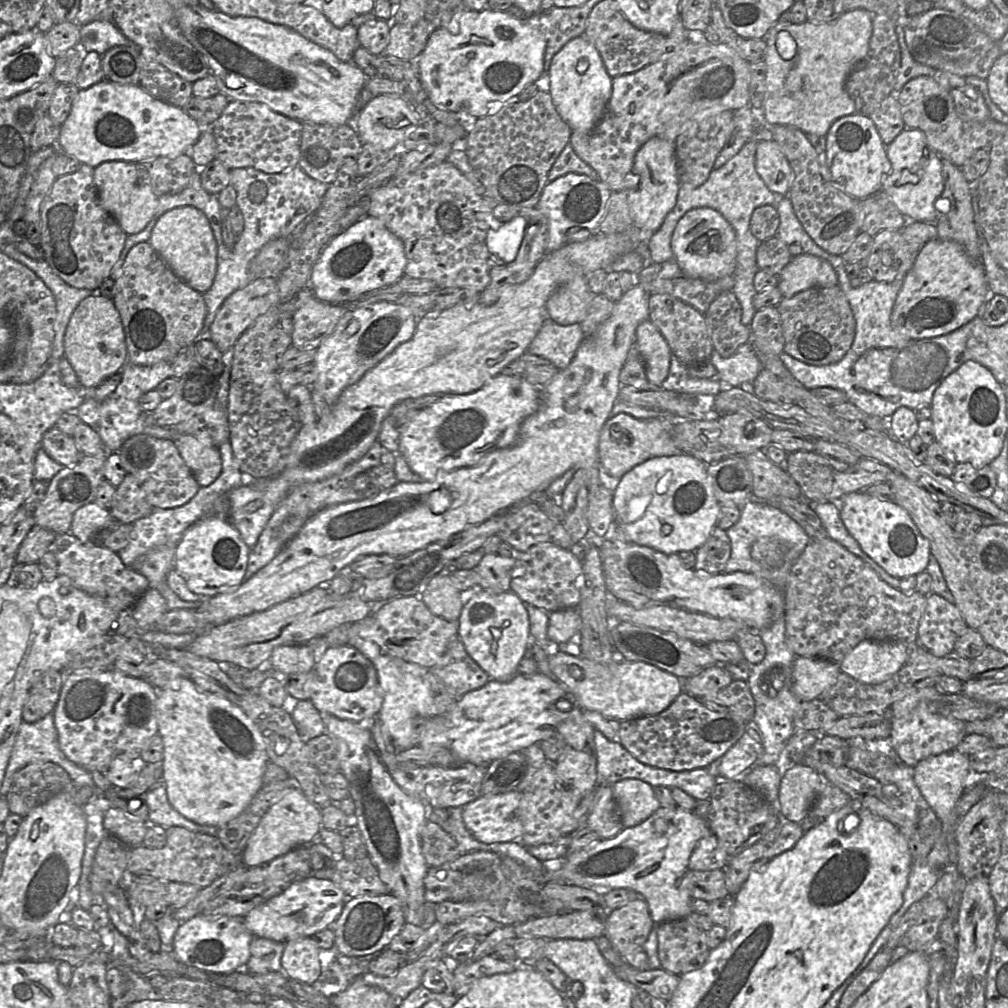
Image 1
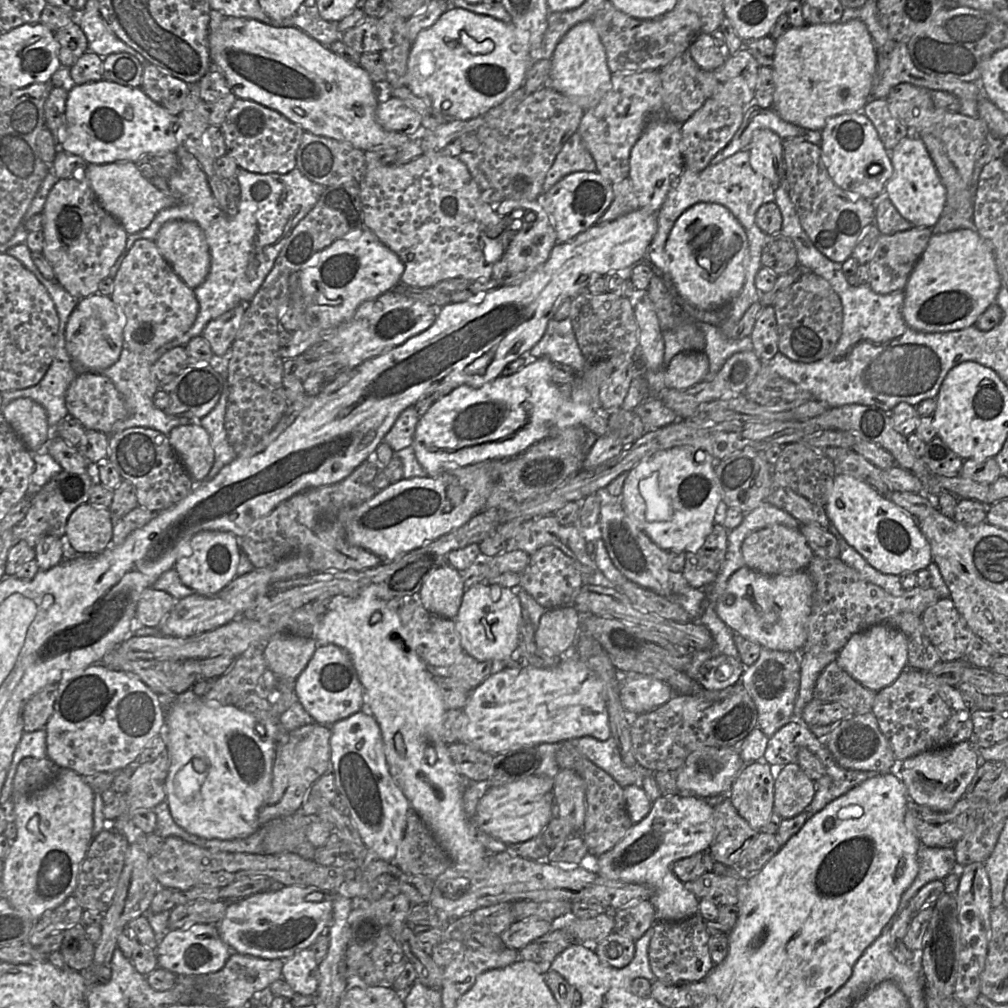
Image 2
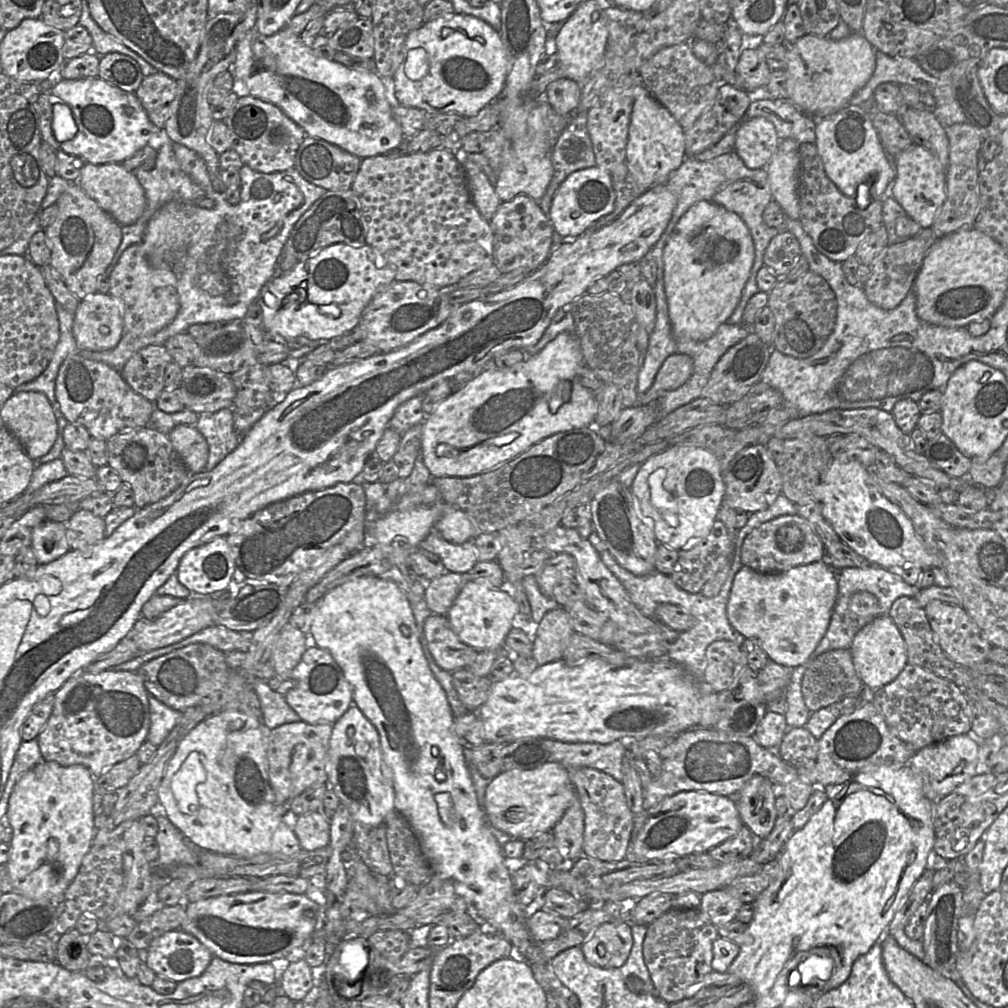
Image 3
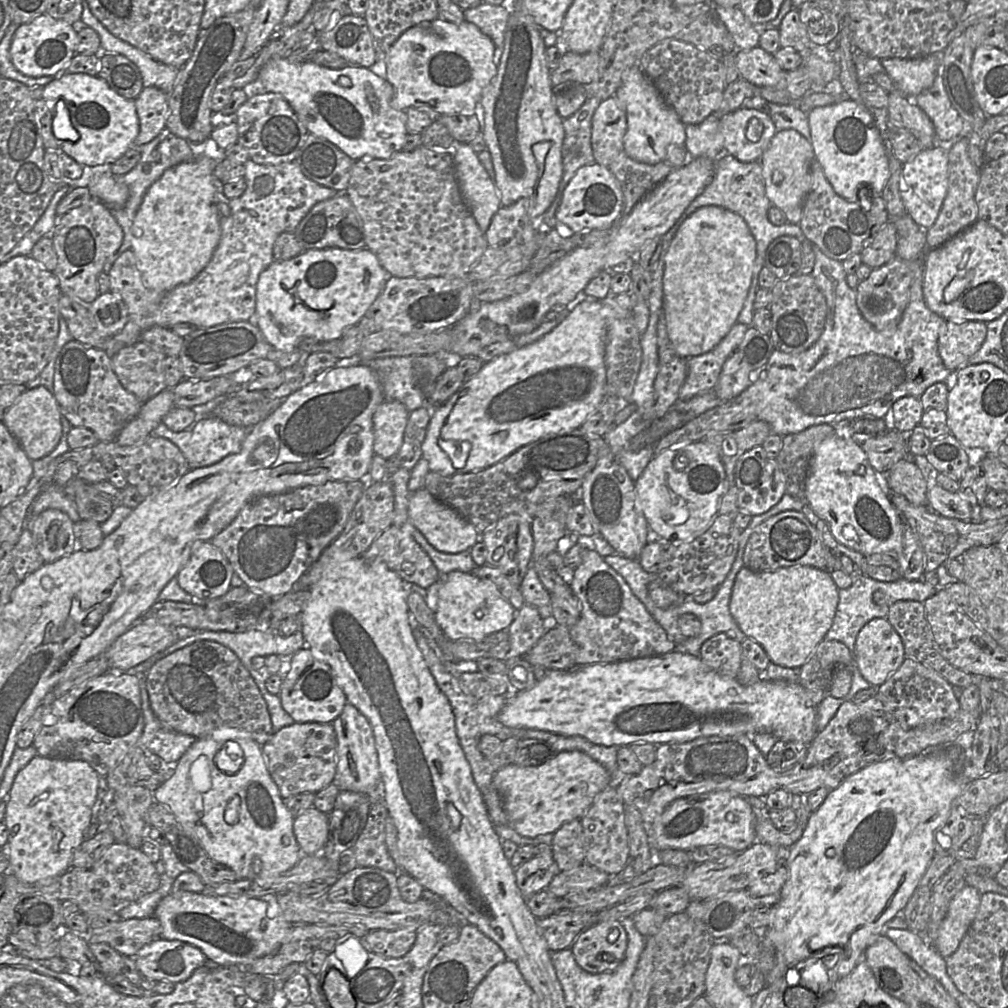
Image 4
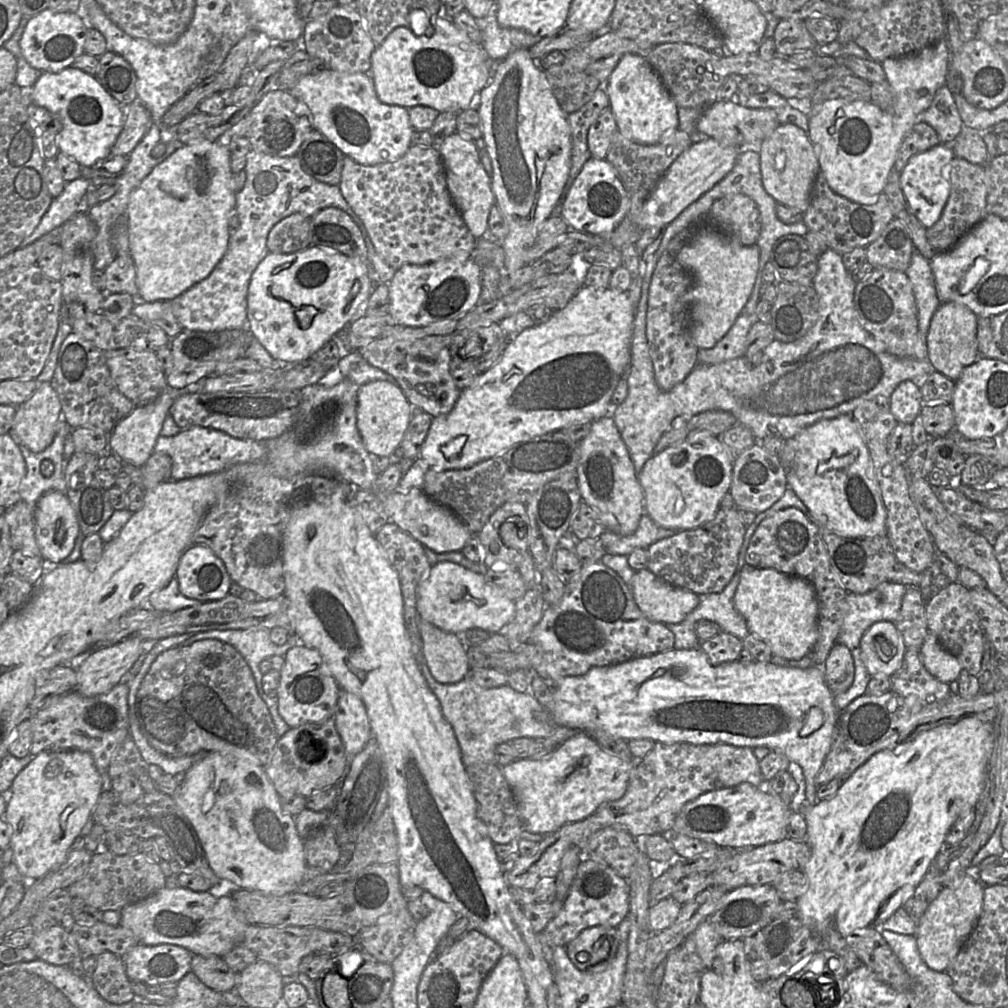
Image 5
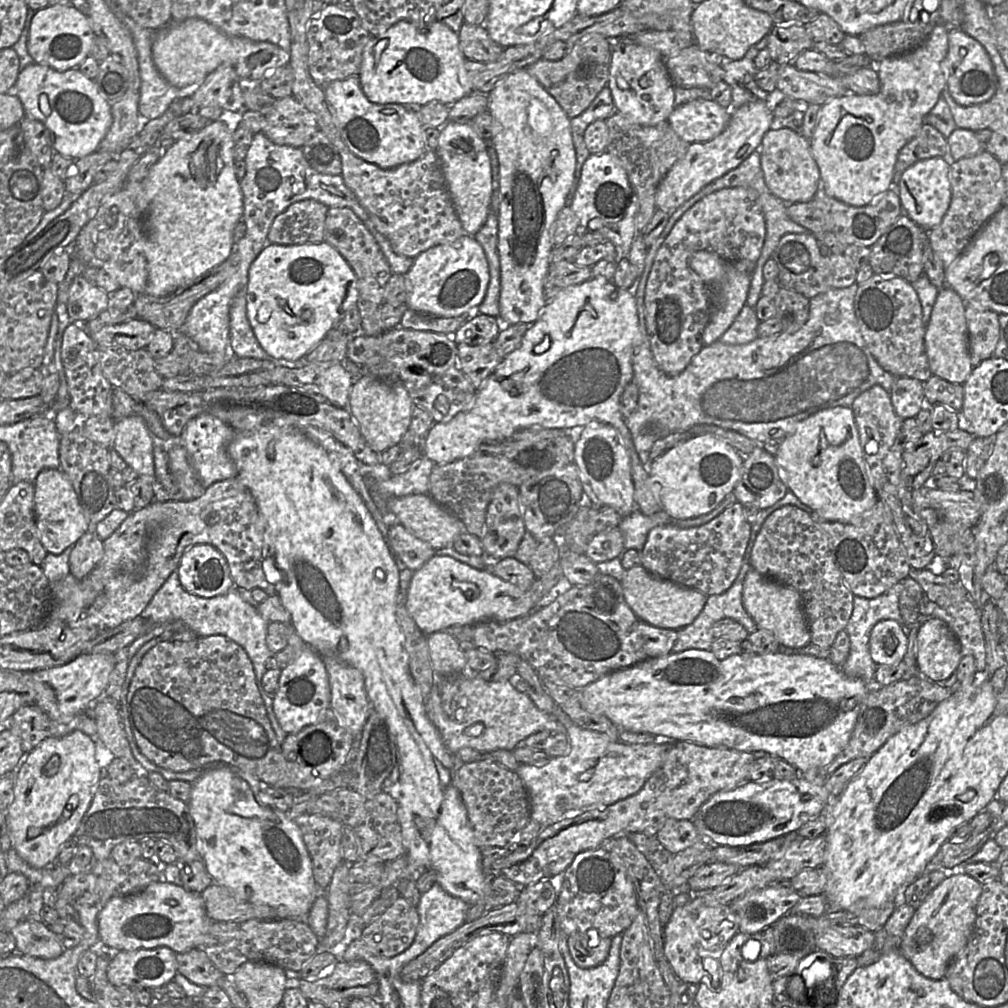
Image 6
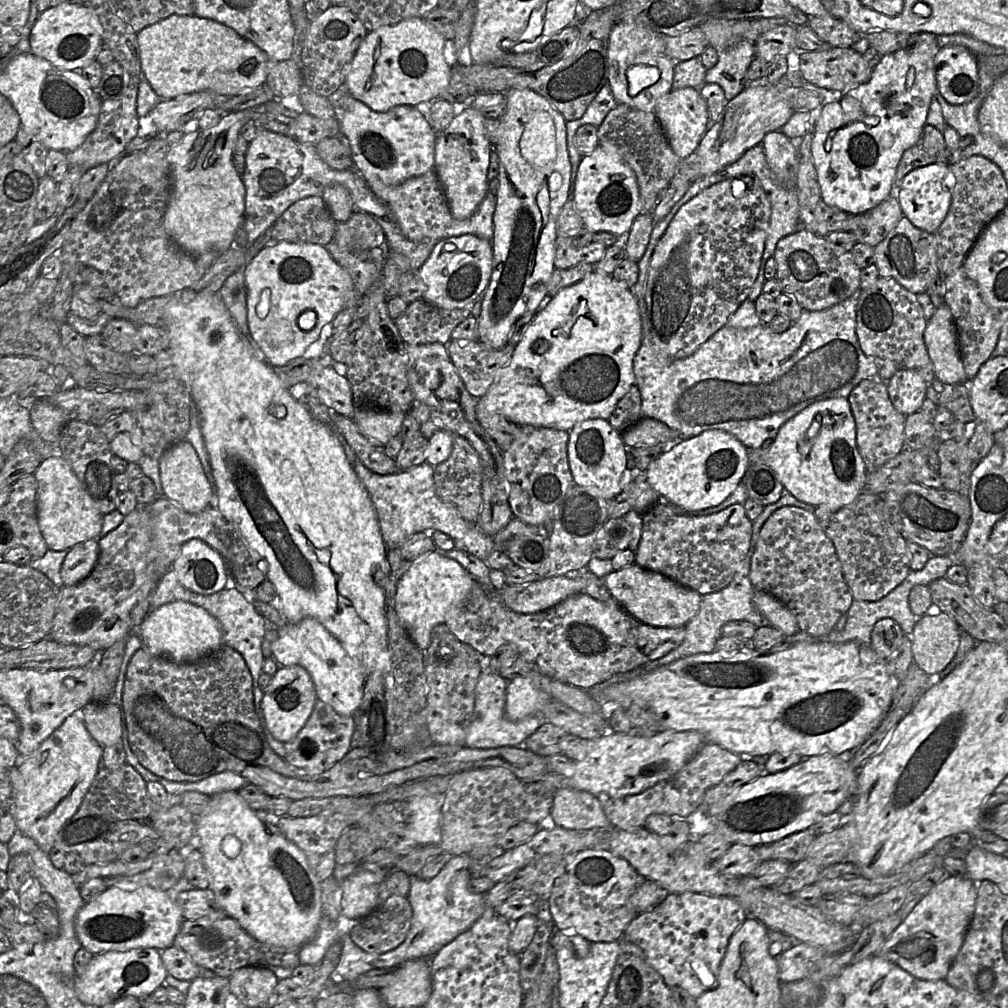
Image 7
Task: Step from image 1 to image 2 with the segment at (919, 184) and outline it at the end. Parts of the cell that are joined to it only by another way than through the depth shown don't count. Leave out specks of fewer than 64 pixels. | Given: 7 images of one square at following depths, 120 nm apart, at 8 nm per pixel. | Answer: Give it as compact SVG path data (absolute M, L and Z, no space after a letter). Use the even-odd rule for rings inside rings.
M909 135L890 151L893 175L885 186L884 195L898 212L915 227L933 228L946 204L946 188L923 141Z

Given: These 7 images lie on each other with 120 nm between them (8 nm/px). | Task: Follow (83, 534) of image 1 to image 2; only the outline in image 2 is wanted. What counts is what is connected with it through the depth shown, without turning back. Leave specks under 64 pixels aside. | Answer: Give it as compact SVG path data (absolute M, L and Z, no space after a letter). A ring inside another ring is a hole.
M90 503L80 505L69 516L65 537L78 554L97 554L106 549L112 537L109 510Z

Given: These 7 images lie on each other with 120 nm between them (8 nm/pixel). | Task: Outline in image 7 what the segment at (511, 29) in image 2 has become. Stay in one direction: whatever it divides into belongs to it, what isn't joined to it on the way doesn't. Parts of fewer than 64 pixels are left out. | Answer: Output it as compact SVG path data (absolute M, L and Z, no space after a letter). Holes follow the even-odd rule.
M422 17L403 19L370 31L351 62L344 88L356 100L380 113L395 106L432 102L450 82L451 67L443 55L445 40Z

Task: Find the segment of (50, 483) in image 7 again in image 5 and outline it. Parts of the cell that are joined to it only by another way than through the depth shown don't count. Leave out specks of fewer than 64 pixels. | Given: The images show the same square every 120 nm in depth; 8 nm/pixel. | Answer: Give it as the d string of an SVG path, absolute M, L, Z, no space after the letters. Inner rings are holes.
M51 490L40 497L34 509L34 531L49 568L60 564L71 553L80 527L66 494Z

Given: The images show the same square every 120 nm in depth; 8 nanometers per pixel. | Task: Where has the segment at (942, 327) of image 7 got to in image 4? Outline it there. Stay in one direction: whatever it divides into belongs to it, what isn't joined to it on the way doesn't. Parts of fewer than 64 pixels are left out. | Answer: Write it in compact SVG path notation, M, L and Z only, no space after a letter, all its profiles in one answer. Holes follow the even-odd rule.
M983 321L946 322L938 340L938 352L947 369L957 371L982 346L987 334Z

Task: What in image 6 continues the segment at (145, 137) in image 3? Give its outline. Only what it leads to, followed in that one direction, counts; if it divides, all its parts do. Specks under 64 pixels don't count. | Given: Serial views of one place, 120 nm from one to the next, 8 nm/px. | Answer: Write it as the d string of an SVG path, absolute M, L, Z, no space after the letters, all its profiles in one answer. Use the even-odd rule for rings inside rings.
M33 62L19 71L14 90L23 105L24 115L42 122L51 133L54 152L67 158L78 160L96 152L112 124L111 104L101 96L95 80L87 78L77 68L57 71Z

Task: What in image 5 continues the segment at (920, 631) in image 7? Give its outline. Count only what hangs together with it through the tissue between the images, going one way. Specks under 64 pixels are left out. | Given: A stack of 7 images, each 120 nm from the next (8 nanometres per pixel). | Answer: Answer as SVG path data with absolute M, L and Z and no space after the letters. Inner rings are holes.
M932 633L926 634L919 654L924 667L939 681L949 683L958 679L962 670L959 661L940 645Z

